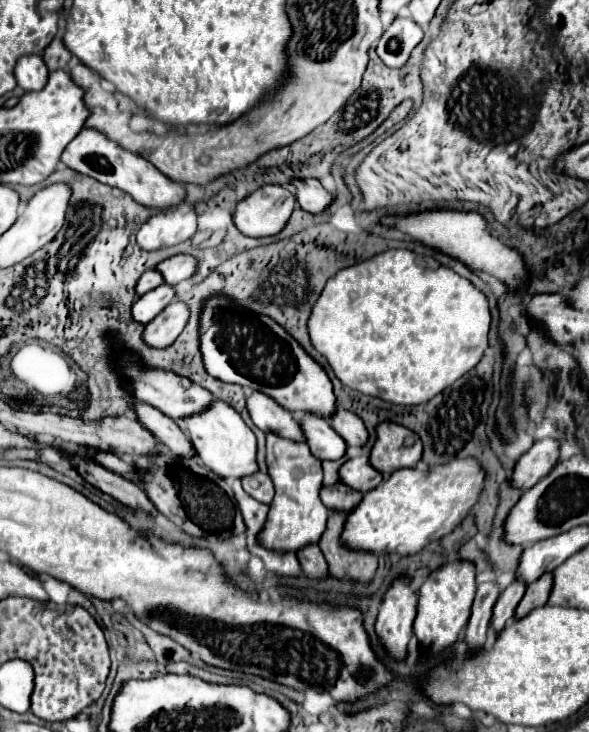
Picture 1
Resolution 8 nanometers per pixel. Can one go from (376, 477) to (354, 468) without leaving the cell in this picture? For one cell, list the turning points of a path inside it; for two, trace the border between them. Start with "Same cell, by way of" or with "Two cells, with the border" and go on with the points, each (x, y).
Same cell, by way of (377, 479), (370, 485)

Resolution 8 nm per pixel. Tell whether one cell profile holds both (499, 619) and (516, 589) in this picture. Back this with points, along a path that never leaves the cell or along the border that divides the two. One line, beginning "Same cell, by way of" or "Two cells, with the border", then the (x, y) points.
Same cell, by way of (503, 617)

